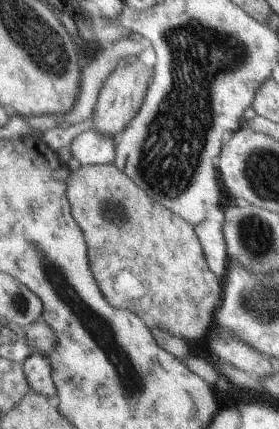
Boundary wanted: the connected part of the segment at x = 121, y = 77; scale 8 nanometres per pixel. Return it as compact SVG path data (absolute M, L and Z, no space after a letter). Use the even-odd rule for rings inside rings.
M138 54L129 55L125 60L124 64L119 64L105 79L94 105L94 130L114 136L115 139L124 128L127 128L127 125L143 106L144 97L148 93L148 87L150 87L153 76L148 69L148 65Z

